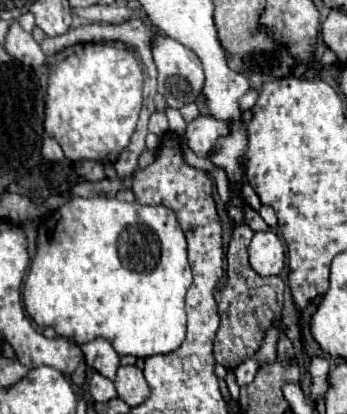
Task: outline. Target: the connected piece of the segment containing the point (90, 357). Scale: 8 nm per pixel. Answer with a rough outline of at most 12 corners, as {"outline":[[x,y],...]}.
{"outline":[[107,340],[85,344],[85,362],[109,380],[119,368],[119,354]]}

